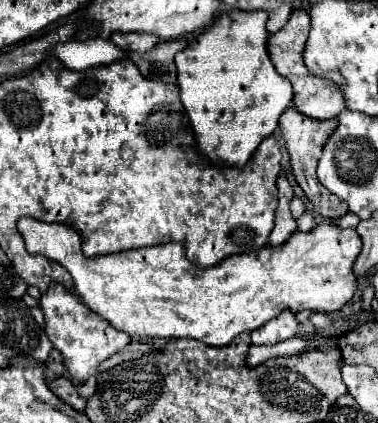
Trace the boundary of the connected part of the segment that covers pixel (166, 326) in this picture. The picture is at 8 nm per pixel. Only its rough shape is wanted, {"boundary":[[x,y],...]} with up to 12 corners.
{"boundary":[[21,218],[29,254],[139,338],[227,346],[283,308],[339,312],[357,230],[195,268],[181,242],[85,258]]}

